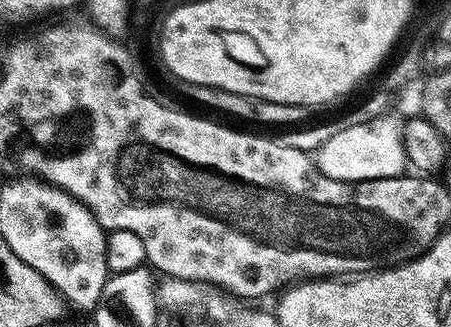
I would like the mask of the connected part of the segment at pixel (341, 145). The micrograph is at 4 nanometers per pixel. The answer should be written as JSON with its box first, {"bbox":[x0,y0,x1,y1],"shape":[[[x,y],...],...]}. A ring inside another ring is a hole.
{"bbox":[314,112,408,182],"shape":[[[392,112],[378,115],[376,119],[367,120],[366,123],[357,124],[352,128],[343,129],[336,133],[326,144],[322,144],[314,151],[314,161],[319,170],[330,180],[343,182],[365,182],[379,178],[399,178],[405,173],[408,166],[408,157],[404,151],[404,122],[396,119]]]}

